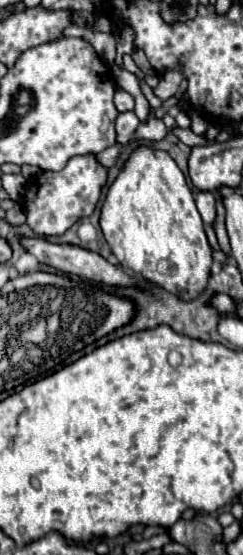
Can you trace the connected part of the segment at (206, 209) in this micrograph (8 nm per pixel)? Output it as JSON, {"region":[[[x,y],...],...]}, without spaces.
{"region":[[[197,191],[195,201],[197,201],[197,209],[199,209],[203,221],[213,223],[215,221],[215,197],[213,197],[213,193],[211,191]]]}

